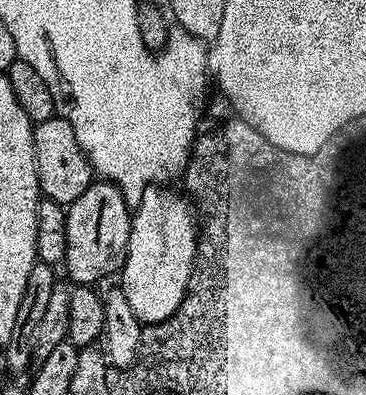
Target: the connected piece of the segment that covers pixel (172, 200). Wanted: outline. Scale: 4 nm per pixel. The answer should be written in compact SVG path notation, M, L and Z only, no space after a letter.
M150 187L143 191L143 199L132 210L133 226L131 227L131 239L127 247L127 259L125 266L119 274L119 288L126 296L127 303L135 313L142 326L158 325L163 323L183 303L185 293L189 289L189 280L193 274L193 262L197 260L197 234L198 222L195 220L194 210L190 202L173 187Z

